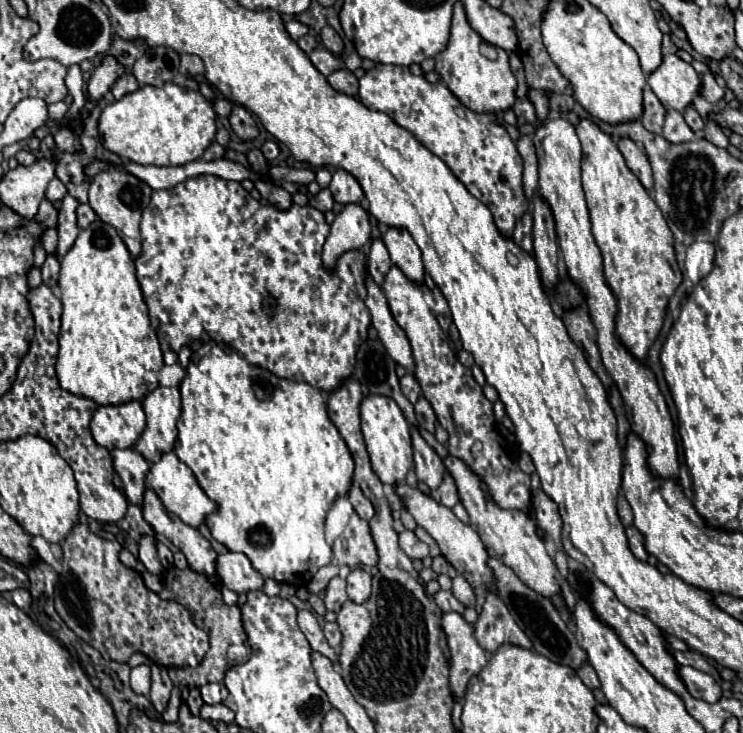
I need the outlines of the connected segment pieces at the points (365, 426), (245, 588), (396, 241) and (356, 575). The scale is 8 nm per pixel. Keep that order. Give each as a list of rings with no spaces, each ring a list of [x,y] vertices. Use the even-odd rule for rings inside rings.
[[[375,394],[365,396],[361,402],[361,430],[363,430],[373,472],[379,476],[383,484],[391,484],[391,486],[401,484],[407,472],[413,468],[413,450],[411,450],[409,422],[405,420],[395,400],[387,396],[375,396]]]
[[[237,552],[221,554],[217,560],[217,568],[223,584],[237,594],[263,590],[263,576],[255,572],[255,568],[251,566],[245,554],[237,554]]]
[[[389,228],[383,234],[383,242],[391,254],[391,260],[395,266],[401,268],[401,272],[413,280],[415,284],[423,284],[423,262],[421,262],[421,250],[411,238],[411,234],[403,228]]]
[[[353,568],[347,576],[347,594],[357,604],[365,602],[371,594],[371,574],[363,568]]]

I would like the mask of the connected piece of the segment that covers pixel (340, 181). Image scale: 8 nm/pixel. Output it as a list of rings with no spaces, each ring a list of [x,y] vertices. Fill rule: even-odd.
[[[335,170],[333,180],[329,184],[329,190],[339,204],[351,204],[351,202],[361,202],[363,200],[363,190],[359,182],[345,170]]]

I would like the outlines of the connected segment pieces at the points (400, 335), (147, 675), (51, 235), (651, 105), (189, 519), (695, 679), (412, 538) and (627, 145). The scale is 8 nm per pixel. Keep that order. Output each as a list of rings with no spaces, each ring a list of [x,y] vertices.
[[[365,272],[365,284],[367,284],[365,304],[371,312],[371,324],[375,326],[379,340],[383,342],[389,356],[397,364],[405,366],[407,370],[413,370],[413,354],[411,354],[409,340],[407,340],[405,332],[399,328],[399,324],[395,322],[383,290],[371,280],[371,276],[367,272]]]
[[[147,664],[135,666],[131,670],[131,690],[143,696],[149,696],[149,684],[151,684],[151,670]]]
[[[47,230],[43,234],[43,248],[47,250],[47,254],[51,256],[57,256],[57,230]]]
[[[645,88],[645,102],[643,102],[643,106],[645,106],[645,112],[641,116],[641,124],[649,132],[653,132],[653,134],[661,134],[663,120],[665,120],[665,116],[663,116],[665,114],[665,108],[659,102],[659,98],[653,94],[651,88]]]
[[[167,452],[161,456],[159,462],[155,462],[147,474],[147,486],[159,496],[159,500],[163,502],[163,506],[175,514],[177,518],[181,518],[187,526],[199,528],[205,518],[215,512],[215,502],[199,488],[193,472],[175,456],[175,452]]]
[[[681,666],[679,676],[683,678],[683,682],[689,688],[691,696],[701,698],[701,700],[705,700],[709,704],[713,704],[713,702],[717,702],[721,698],[721,686],[713,676],[705,674],[705,672],[699,672],[699,670],[691,668],[691,666]]]
[[[403,530],[399,534],[399,546],[401,550],[409,556],[409,558],[415,558],[415,560],[421,560],[425,556],[429,556],[429,546],[425,542],[421,542],[415,532],[411,530]]]
[[[621,138],[617,142],[617,146],[619,146],[619,150],[621,150],[621,154],[623,154],[625,162],[627,162],[627,168],[639,178],[643,188],[647,192],[651,192],[653,190],[653,174],[651,174],[649,160],[643,156],[641,148],[635,142],[631,142],[629,138]]]

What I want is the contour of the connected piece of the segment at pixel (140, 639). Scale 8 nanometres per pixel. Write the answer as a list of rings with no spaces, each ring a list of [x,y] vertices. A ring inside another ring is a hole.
[[[79,522],[73,526],[71,534],[61,542],[63,548],[63,570],[59,574],[59,580],[55,584],[55,610],[61,616],[61,620],[87,644],[91,644],[95,650],[101,652],[105,660],[115,660],[115,662],[127,662],[131,654],[141,652],[147,658],[151,658],[155,664],[165,666],[165,668],[181,668],[181,666],[191,666],[195,668],[203,656],[209,650],[209,638],[207,634],[197,628],[191,620],[191,614],[179,606],[177,602],[163,602],[155,592],[149,592],[141,580],[141,576],[133,570],[127,568],[125,564],[119,562],[119,542],[109,542],[89,530],[85,522]],[[129,590],[135,590],[137,602],[131,602],[127,596]]]

